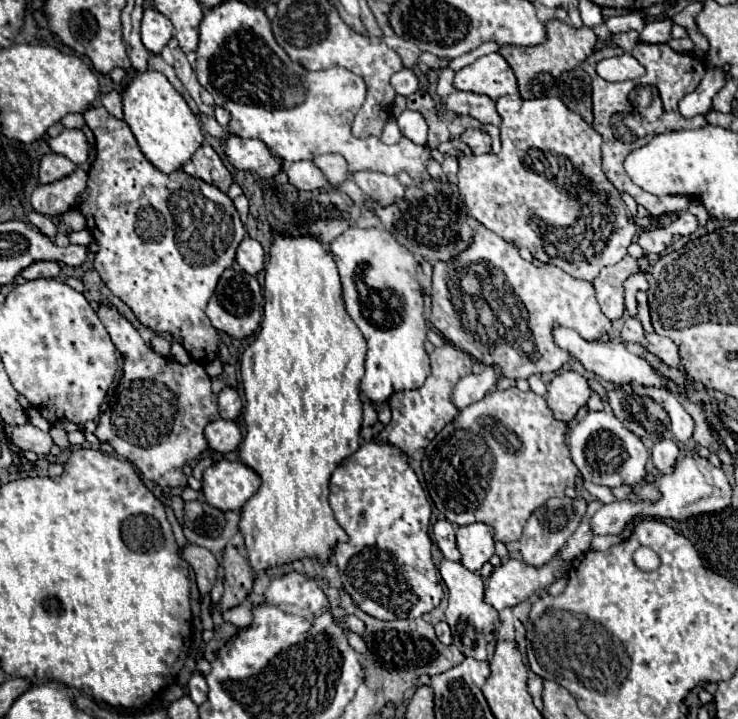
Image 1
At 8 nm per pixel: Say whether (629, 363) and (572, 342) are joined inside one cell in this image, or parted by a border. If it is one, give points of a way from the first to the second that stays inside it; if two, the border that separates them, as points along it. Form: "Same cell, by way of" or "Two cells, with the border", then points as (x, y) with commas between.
Same cell, by way of (601, 357)

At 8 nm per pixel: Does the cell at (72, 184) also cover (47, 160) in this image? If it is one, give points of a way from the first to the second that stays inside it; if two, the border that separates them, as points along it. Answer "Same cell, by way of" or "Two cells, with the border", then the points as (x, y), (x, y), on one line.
Two cells, with the border (40, 184), (53, 183), (53, 181), (63, 179), (63, 177), (67, 177), (67, 175), (70, 175), (76, 169), (76, 166)

